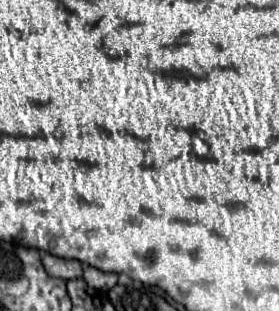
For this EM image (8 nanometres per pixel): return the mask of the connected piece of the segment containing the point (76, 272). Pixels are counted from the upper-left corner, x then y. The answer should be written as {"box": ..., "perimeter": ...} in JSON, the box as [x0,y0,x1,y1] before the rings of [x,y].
{"box":[42,253,82,281],"perimeter":[[[42,253],[42,265],[48,271],[48,275],[52,275],[52,277],[60,277],[66,281],[82,277],[82,263],[80,261],[70,261],[70,259]]]}

